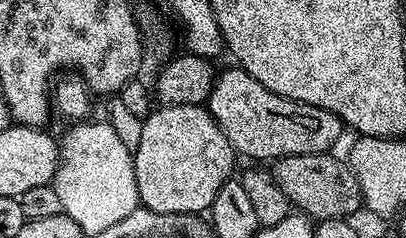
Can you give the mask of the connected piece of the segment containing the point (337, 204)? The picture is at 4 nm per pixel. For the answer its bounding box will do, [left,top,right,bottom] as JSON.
[270,152,363,221]

